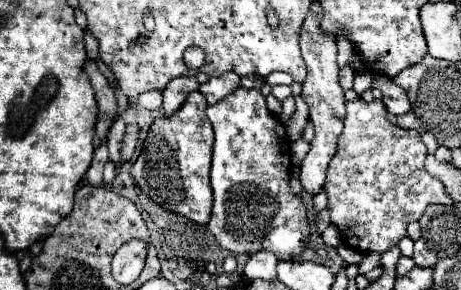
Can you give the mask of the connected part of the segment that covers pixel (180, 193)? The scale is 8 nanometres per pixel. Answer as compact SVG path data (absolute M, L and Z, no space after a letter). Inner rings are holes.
M199 91L189 93L185 103L171 117L157 119L151 125L141 145L141 153L131 167L131 177L149 199L201 225L209 223L213 203L209 181L213 129L205 115L205 109L205 97ZM163 159L167 163L165 171L161 169Z

